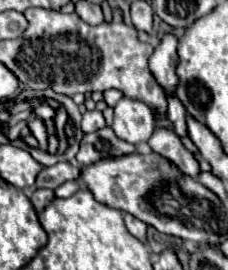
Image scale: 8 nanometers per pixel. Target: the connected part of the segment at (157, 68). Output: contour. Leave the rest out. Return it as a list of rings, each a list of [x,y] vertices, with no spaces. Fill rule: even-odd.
[[[164,34],[158,42],[158,46],[154,48],[154,54],[150,56],[150,72],[154,74],[154,78],[158,80],[158,84],[174,94],[176,90],[176,64],[178,64],[178,38],[174,34]]]

